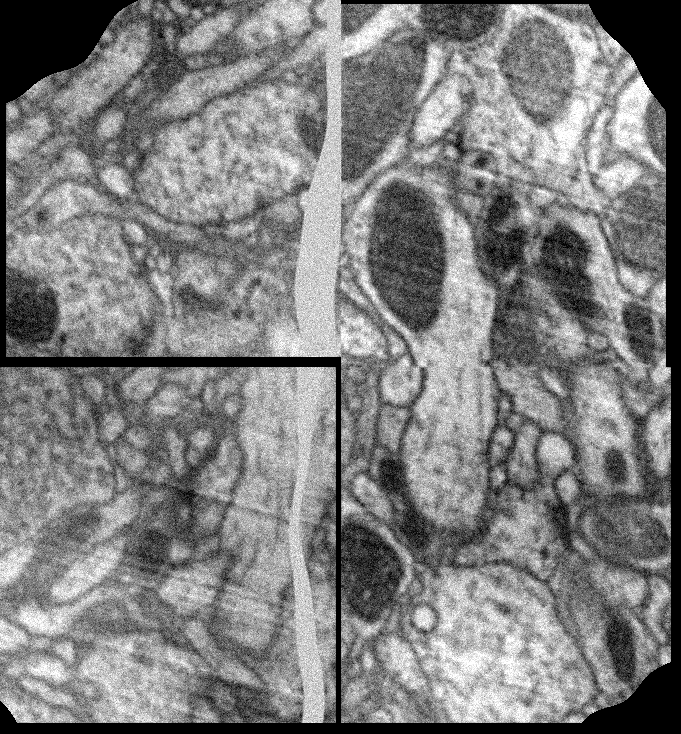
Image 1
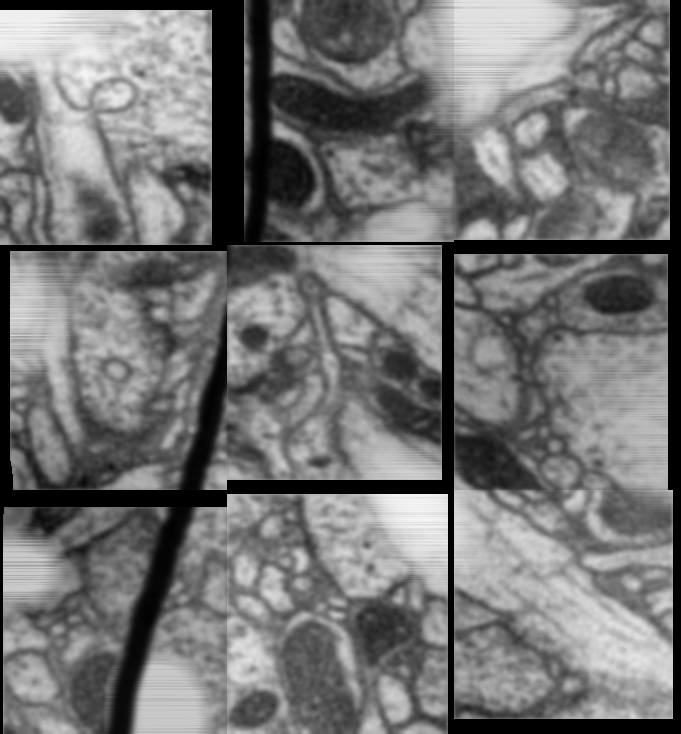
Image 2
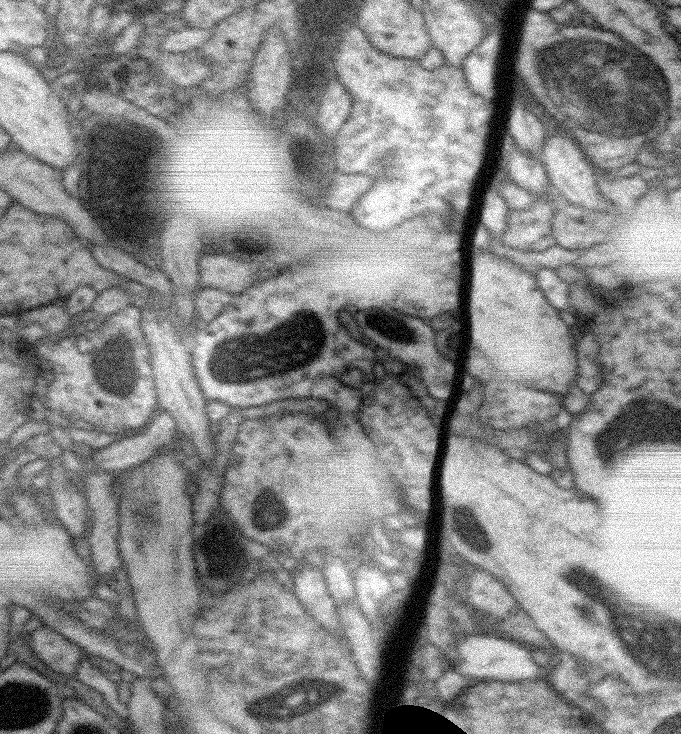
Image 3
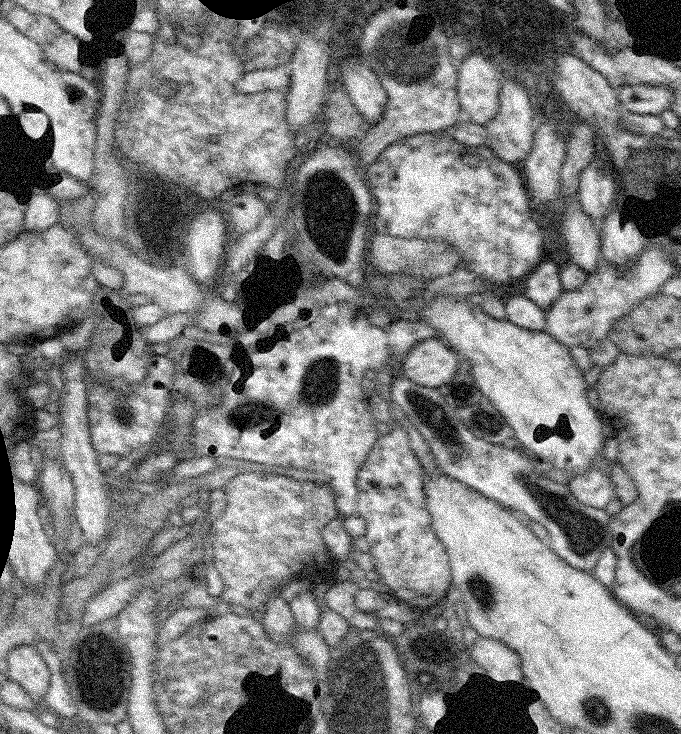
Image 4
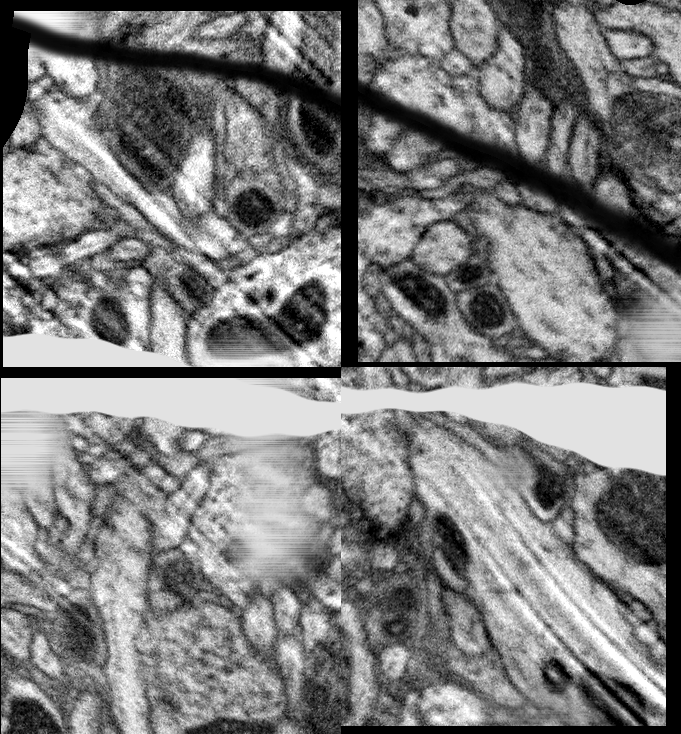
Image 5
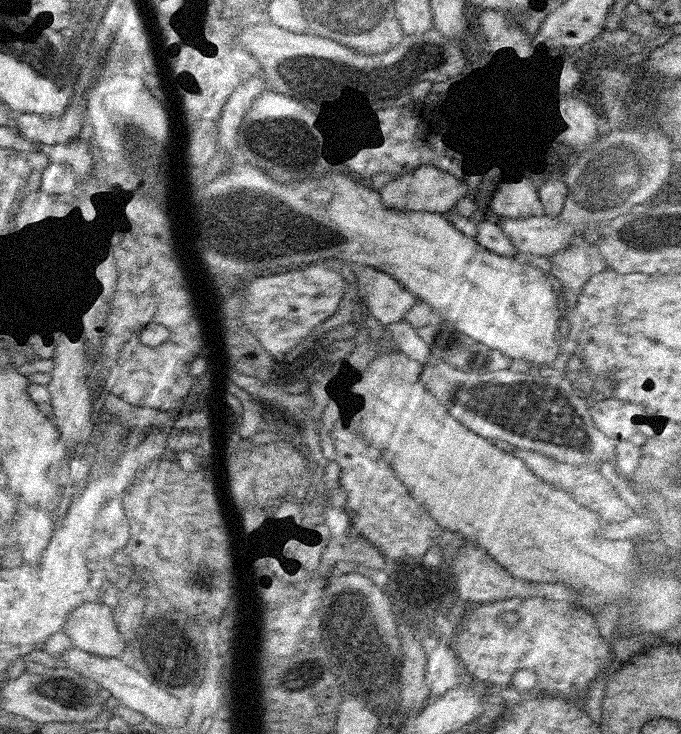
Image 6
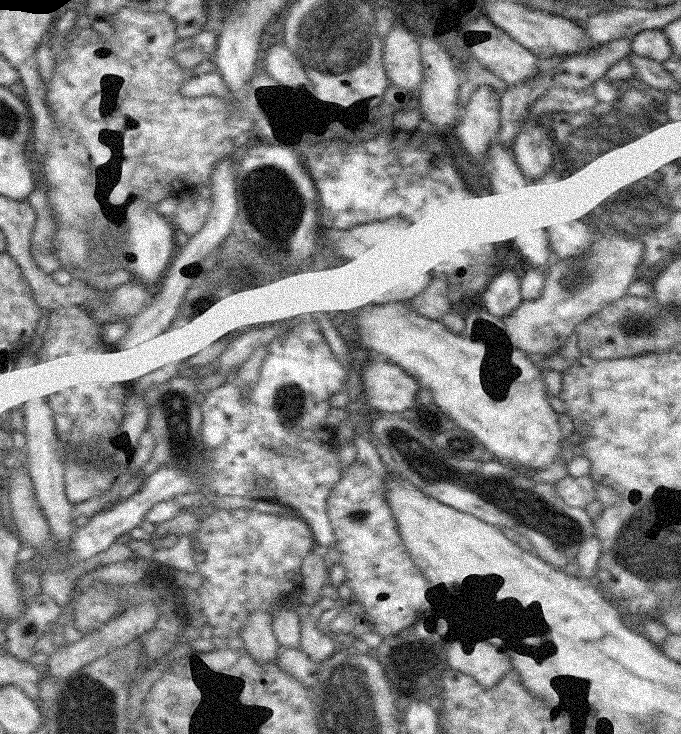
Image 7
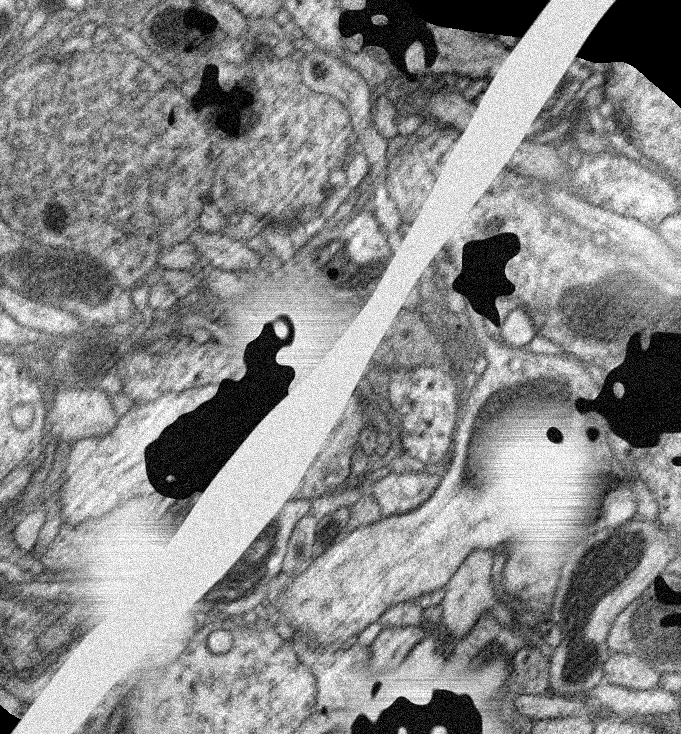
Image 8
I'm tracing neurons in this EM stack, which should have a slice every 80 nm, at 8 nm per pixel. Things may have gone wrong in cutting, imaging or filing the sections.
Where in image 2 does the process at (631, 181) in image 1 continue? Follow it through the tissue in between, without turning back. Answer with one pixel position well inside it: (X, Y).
(283, 34)

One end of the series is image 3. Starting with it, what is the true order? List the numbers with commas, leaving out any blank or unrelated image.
3, 5, 4, 7, 2, 6, 8, 1

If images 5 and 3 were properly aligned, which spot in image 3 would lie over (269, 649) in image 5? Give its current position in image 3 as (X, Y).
(328, 602)

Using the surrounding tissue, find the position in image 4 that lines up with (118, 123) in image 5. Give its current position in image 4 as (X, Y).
(125, 217)

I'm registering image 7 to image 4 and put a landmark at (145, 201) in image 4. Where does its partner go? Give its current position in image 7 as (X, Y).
(88, 224)

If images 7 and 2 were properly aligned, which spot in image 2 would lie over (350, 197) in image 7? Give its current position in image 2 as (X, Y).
(359, 182)

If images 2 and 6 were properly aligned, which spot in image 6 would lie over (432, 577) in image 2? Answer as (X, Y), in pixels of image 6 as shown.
(467, 535)

